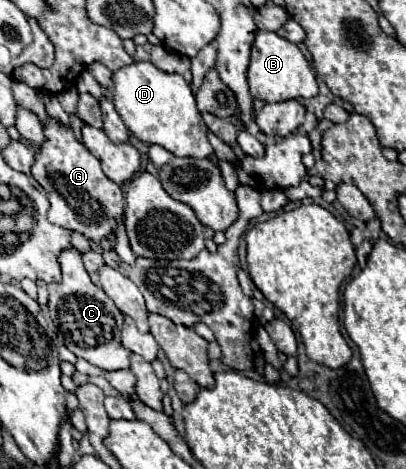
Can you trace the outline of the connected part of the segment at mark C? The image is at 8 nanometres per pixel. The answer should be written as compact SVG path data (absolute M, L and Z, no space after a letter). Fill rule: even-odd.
M65 249L59 255L59 263L63 269L61 283L49 285L49 317L65 335L65 345L77 357L87 359L89 363L97 365L103 371L117 371L129 369L127 349L121 345L121 327L123 327L123 313L115 307L115 303L97 287L91 277L87 275L81 253L77 249Z

